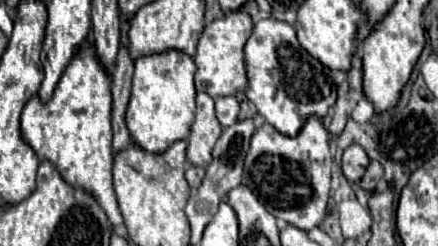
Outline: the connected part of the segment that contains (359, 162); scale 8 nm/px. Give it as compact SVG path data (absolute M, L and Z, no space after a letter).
M350 146L346 148L344 156L342 156L342 170L344 170L344 176L348 178L348 182L358 182L366 168L370 164L370 158L366 156L366 152L360 148L360 146Z

